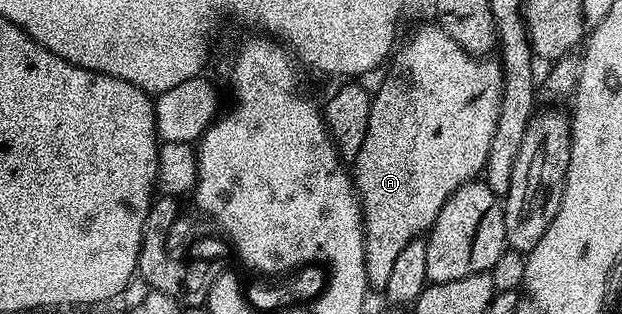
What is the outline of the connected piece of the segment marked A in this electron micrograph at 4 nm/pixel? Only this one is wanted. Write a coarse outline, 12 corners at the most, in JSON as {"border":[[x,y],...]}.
{"border":[[437,24],[352,162],[366,284],[485,170],[502,67]]}

